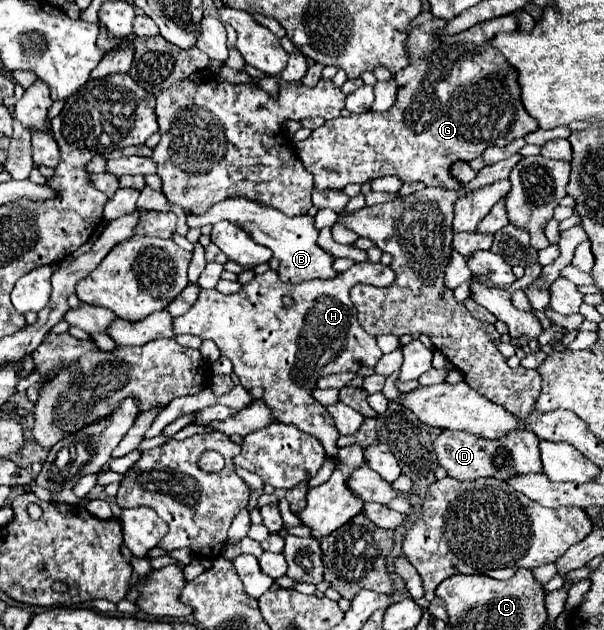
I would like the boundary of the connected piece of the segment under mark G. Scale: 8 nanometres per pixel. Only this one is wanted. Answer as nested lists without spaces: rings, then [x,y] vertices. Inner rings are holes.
[[[500,16],[496,20],[488,20],[476,28],[468,28],[468,32],[460,32],[460,36],[444,36],[444,40],[432,40],[432,32],[440,28],[444,20],[434,18],[414,28],[408,38],[410,64],[394,74],[398,84],[398,98],[394,106],[386,112],[368,110],[364,114],[350,114],[348,118],[326,120],[324,126],[316,128],[306,140],[296,142],[296,154],[300,156],[304,168],[312,172],[314,186],[324,190],[342,190],[346,184],[362,184],[366,180],[374,180],[380,176],[394,174],[402,182],[420,180],[426,186],[442,186],[442,188],[458,188],[456,180],[450,176],[450,166],[454,162],[466,162],[478,158],[488,146],[506,146],[516,138],[524,138],[526,134],[538,128],[536,120],[524,112],[520,104],[520,88],[516,82],[516,70],[488,46],[488,40],[498,32],[512,32],[518,28],[518,20],[514,16]]]

